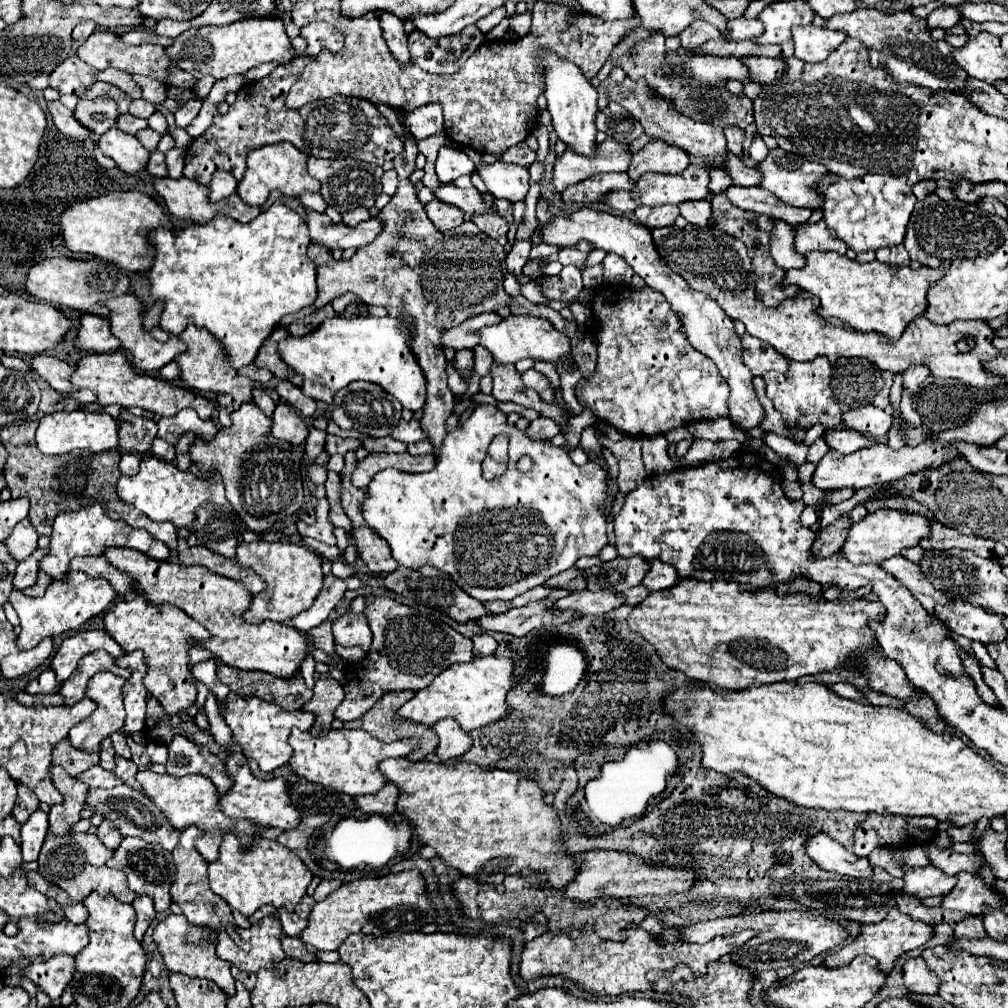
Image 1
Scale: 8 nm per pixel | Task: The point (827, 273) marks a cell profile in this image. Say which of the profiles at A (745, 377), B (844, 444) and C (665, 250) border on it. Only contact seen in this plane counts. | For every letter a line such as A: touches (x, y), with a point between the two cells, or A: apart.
A: apart
B: apart
C: touches (851, 326)

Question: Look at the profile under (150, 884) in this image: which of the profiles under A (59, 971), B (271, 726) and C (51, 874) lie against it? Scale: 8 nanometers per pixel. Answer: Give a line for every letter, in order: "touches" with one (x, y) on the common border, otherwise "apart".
A: apart
B: apart
C: touches (108, 859)

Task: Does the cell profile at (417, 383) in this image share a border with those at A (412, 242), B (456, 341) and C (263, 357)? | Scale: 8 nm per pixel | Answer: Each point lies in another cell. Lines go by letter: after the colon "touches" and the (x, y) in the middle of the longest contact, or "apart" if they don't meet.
A: touches (417, 363)
B: apart
C: touches (286, 363)

